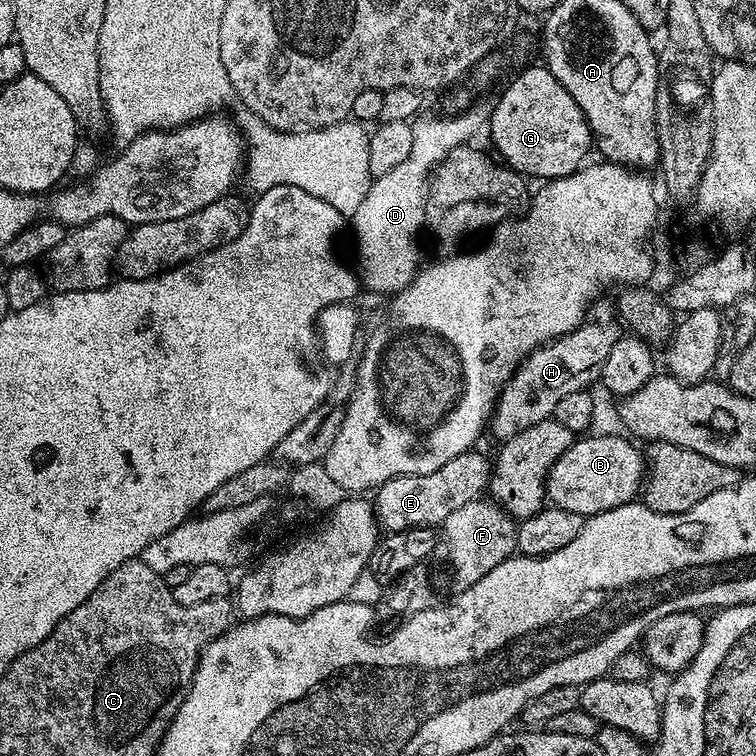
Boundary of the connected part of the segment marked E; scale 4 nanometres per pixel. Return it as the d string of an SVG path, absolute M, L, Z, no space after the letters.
M476 451L458 454L458 458L450 458L446 466L438 466L438 470L430 474L399 476L381 484L374 492L374 511L381 529L395 534L408 532L412 528L428 528L431 524L440 526L454 510L458 510L458 506L466 506L466 502L477 499L487 489L490 460Z

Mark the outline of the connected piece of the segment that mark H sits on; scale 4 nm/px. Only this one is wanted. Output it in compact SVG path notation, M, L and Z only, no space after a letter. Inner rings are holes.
M611 312L589 319L559 339L536 349L505 381L489 419L489 431L505 440L538 422L551 419L554 407L569 394L589 389L599 379L606 357L624 335L623 323Z

